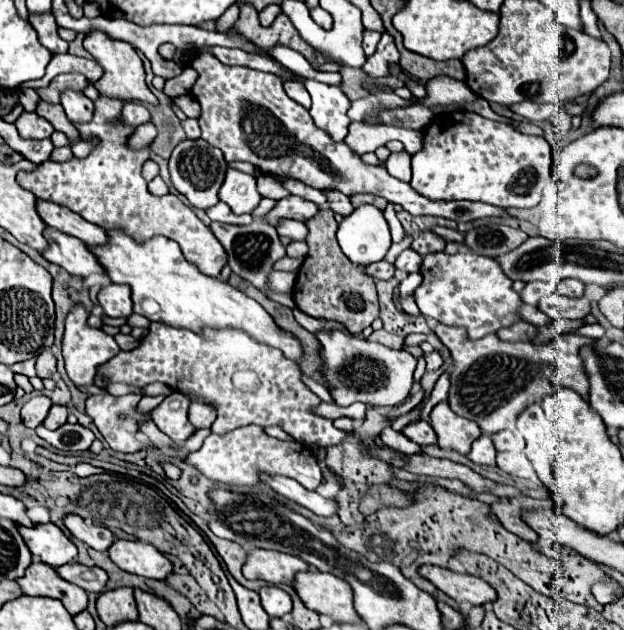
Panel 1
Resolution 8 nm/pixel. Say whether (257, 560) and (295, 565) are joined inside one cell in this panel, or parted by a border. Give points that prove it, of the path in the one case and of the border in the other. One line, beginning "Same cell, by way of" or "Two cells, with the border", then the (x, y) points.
Same cell, by way of (275, 558)

